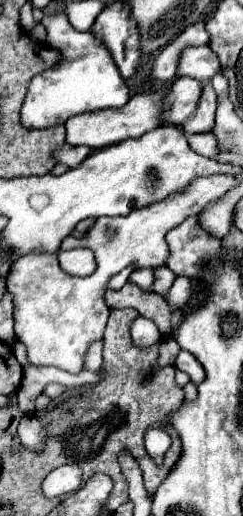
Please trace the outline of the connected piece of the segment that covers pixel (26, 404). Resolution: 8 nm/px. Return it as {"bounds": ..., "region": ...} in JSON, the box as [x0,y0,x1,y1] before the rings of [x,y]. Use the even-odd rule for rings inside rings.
{"bounds":[18,367,100,413],"region":[[[24,367],[24,377],[18,389],[20,409],[24,413],[32,413],[34,401],[42,395],[44,387],[50,383],[60,383],[70,389],[82,389],[88,385],[96,385],[98,381],[100,381],[100,371],[82,371],[78,375],[72,375],[56,367]]]}

